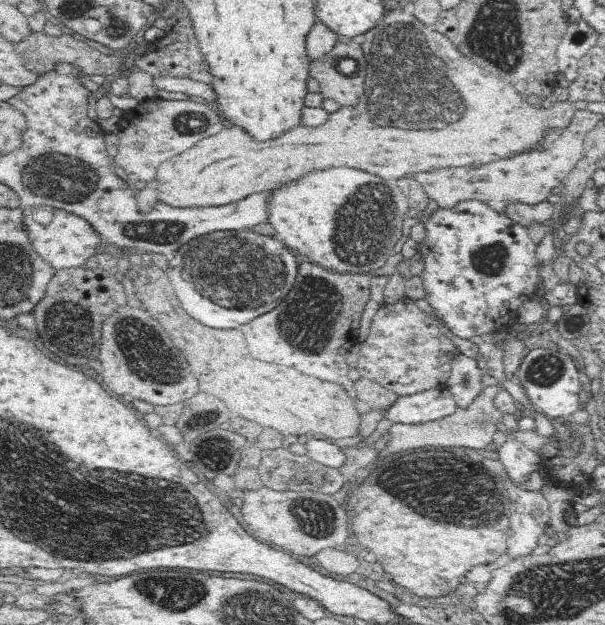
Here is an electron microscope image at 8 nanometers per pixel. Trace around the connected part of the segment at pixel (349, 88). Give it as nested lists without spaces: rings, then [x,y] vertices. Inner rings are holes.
[[[340,38],[332,52],[328,52],[320,60],[311,60],[309,64],[310,76],[316,78],[320,86],[320,93],[324,98],[335,100],[342,106],[356,106],[360,98],[364,96],[364,76],[362,75],[362,66],[366,66],[364,61],[364,52],[358,43],[348,38]],[[357,61],[360,66],[356,69]]]

